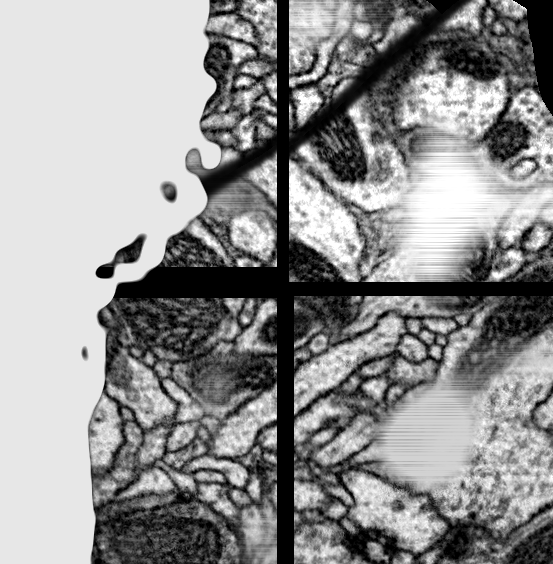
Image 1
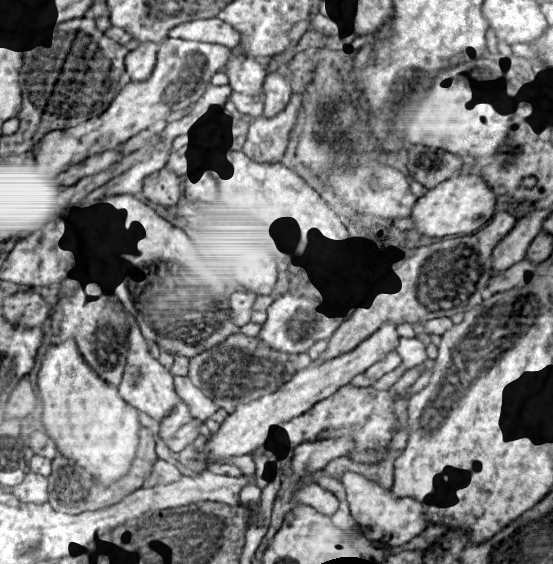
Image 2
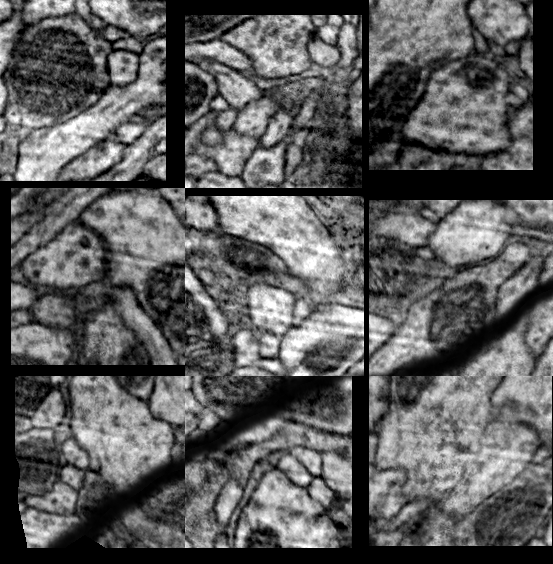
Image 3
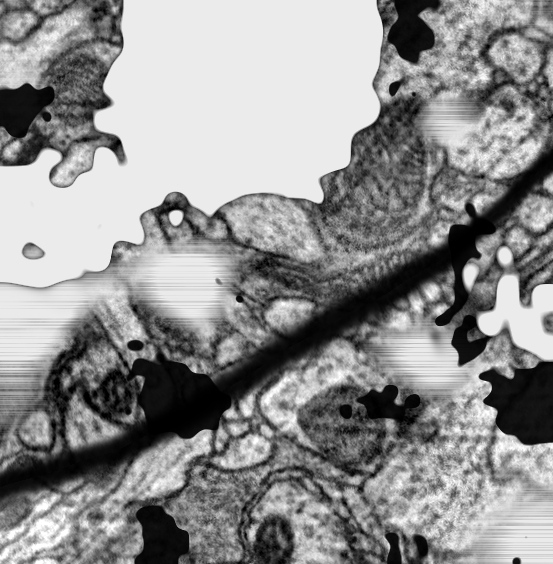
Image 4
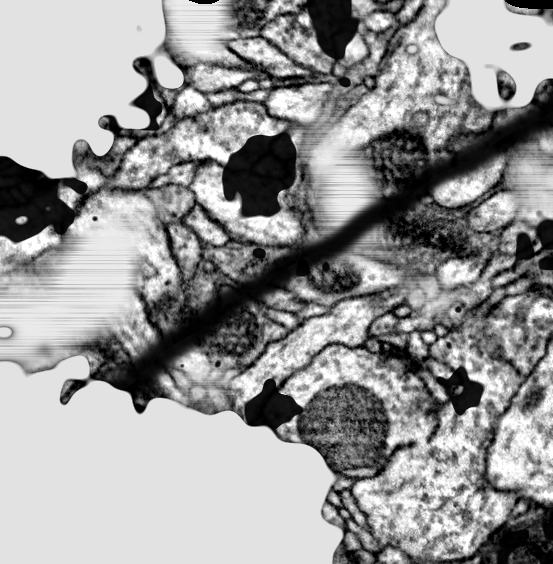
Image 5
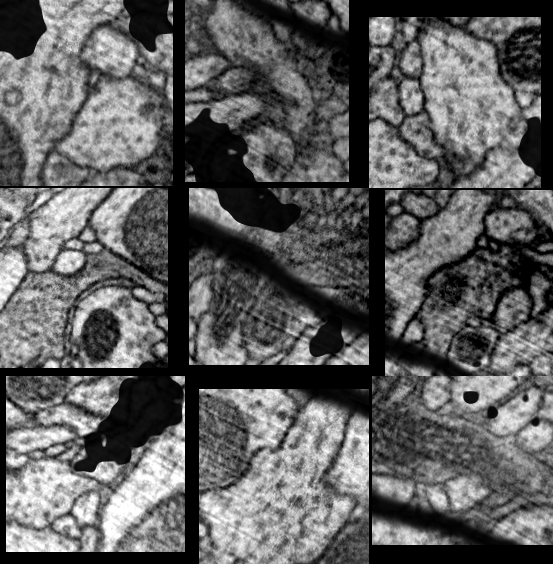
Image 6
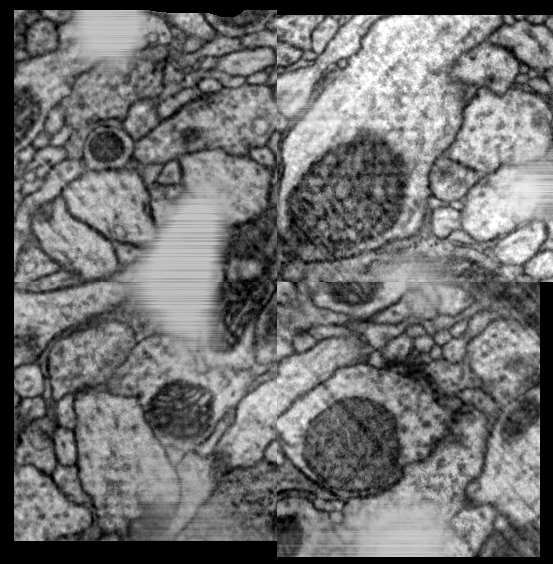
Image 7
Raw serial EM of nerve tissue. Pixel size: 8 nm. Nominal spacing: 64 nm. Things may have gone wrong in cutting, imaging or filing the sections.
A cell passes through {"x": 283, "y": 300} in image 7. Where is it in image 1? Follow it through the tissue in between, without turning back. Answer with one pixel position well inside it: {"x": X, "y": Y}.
{"x": 254, "y": 235}

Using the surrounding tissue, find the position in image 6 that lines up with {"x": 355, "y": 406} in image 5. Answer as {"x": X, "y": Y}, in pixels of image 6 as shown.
{"x": 210, "y": 420}

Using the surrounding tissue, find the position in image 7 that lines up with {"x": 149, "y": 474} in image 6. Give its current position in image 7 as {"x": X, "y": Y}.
{"x": 334, "y": 107}

